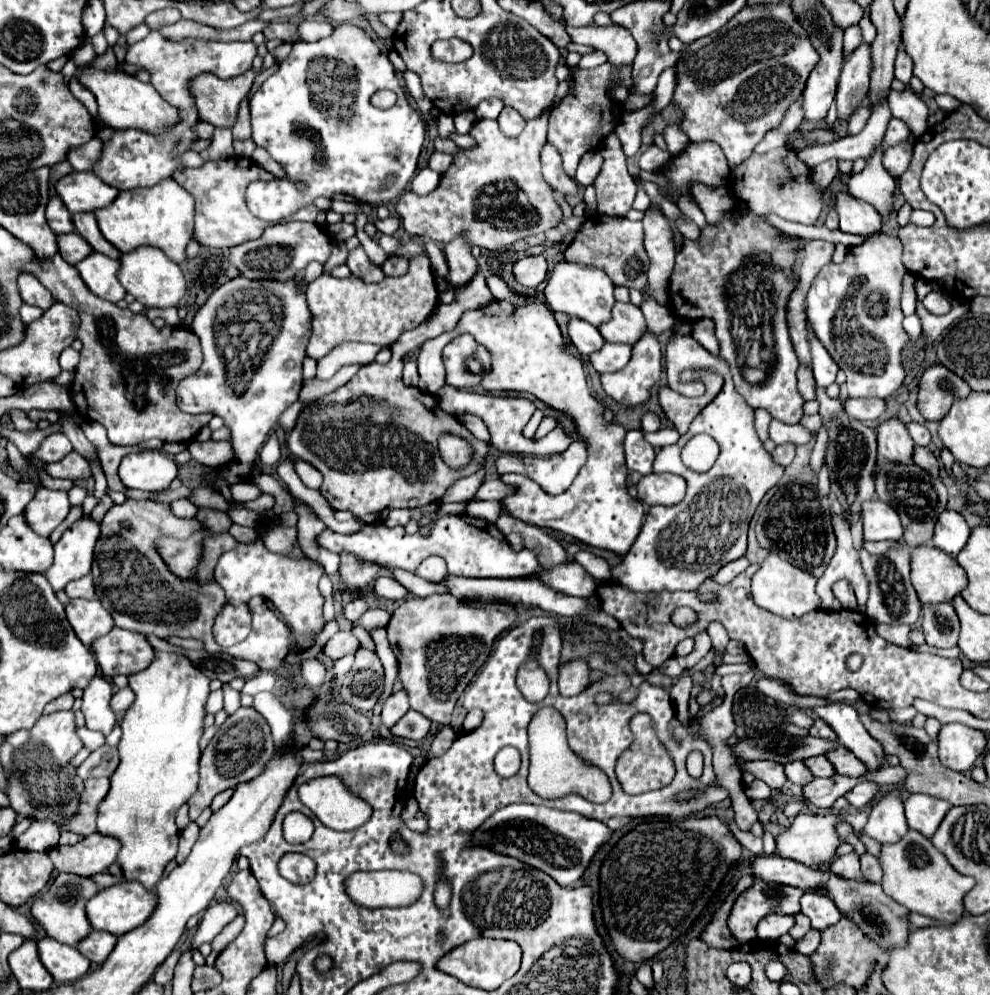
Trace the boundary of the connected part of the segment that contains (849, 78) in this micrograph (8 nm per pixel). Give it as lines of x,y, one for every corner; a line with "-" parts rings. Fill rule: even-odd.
862,43
860,47
854,49
852,55
846,57
842,67
836,91
836,105
840,119
850,119
858,109
860,101
864,99
870,87
870,73
872,73
870,43

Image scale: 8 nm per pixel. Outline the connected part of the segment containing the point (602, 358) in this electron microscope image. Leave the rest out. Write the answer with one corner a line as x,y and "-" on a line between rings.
606,343
604,349
590,355
590,363
598,373
620,371
630,361
632,347
620,343

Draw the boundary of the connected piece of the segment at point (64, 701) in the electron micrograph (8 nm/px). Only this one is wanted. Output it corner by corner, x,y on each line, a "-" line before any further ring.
68,693
68,695
60,695
56,701
50,701
44,709
44,713
54,713
54,711
64,711
64,709
72,709
72,703
74,703
74,697

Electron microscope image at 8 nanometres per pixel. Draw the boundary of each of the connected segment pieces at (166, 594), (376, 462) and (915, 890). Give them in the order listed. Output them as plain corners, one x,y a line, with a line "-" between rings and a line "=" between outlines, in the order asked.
126,499
122,505
112,505
100,523
100,539
94,549
94,587
104,609
114,617
114,625
142,635
152,633
156,637
192,637
206,645
208,653
222,651
212,635
216,615
228,603
224,591
214,581
214,567
222,551
230,551
238,541
230,533
210,535
204,541
204,557
196,573
198,583
182,581
170,573
162,557
156,551
156,541
162,535
188,537
200,523
194,519
178,519
172,515
166,503
134,501
=
482,271
472,279
474,281
468,281
468,285
454,289
454,301
450,305
438,305
420,327
406,331
396,343
392,343
392,359
386,365
372,361
360,367
344,387
306,403
298,415
296,427
286,439
288,449
294,457
314,465
324,475
320,491
332,509
350,511
364,523
380,523
386,517
386,509
434,503
456,479
478,471
480,457
474,457
472,465
458,471
444,465
438,455
438,435
442,431
468,435
476,451
490,451
490,443
474,439
454,415
444,413
436,405
432,395
402,383
402,365
408,351
414,351
428,339
452,331
464,311
486,307
494,301
=
908,831
902,841
884,845
880,851
880,863
884,869
884,893
904,905
908,911
946,923
956,923
964,915
962,899
974,887
974,879
952,869
948,859
922,833

